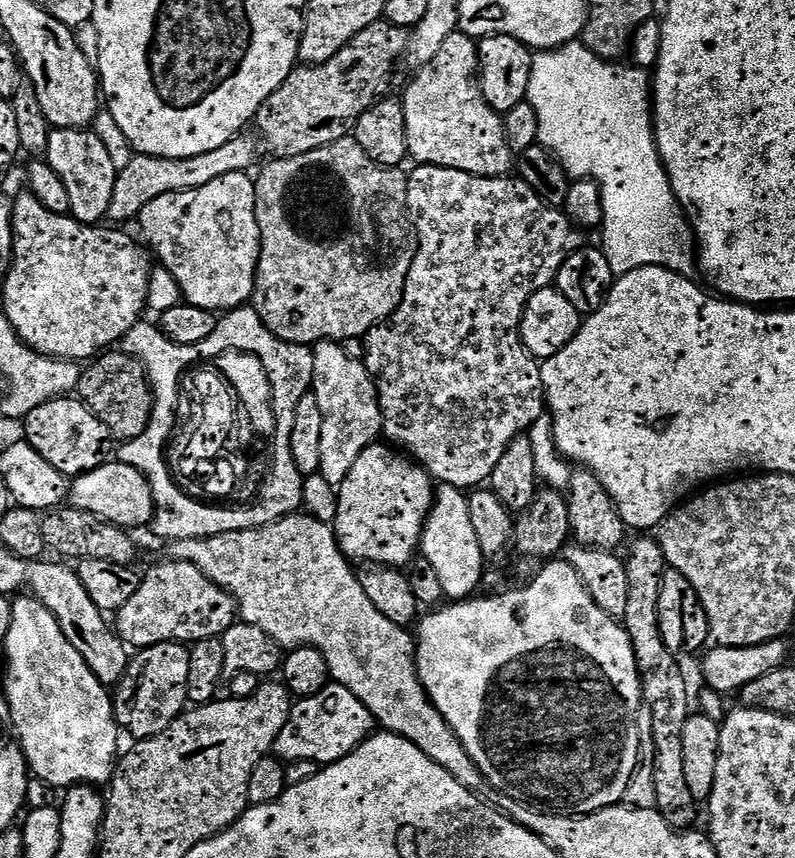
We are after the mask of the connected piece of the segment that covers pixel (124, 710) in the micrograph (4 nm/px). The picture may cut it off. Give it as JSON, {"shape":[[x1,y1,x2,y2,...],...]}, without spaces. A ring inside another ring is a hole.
{"shape":[[167,640,165,644,152,644,149,648,140,648,129,659,126,674,114,688,114,707,116,709,116,722,125,733,128,732,137,741,149,740,166,730,180,717,188,704,188,691,186,690,186,677,190,674,190,654,183,643]]}

